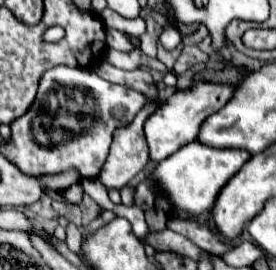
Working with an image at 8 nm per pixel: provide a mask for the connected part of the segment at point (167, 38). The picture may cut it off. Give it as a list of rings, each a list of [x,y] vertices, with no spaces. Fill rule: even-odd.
[[[170,25],[170,27],[166,27],[166,29],[162,31],[162,35],[160,35],[160,43],[164,45],[166,51],[172,51],[172,49],[176,49],[176,47],[180,45],[180,33],[176,31],[174,25]]]

